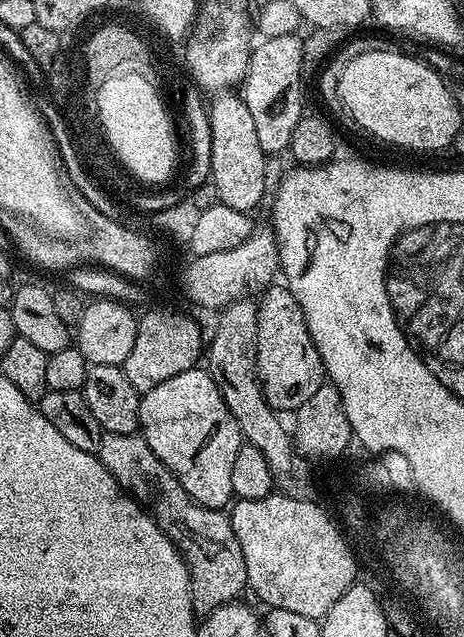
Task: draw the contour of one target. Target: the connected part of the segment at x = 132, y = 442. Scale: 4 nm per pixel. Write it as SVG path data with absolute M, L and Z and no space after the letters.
M141 432L128 435L103 433L96 456L116 479L118 486L125 489L153 517L177 547L190 572L195 614L212 613L221 605L239 600L243 596L241 593L247 592L244 551L240 551L240 539L236 539L229 512L209 509L193 501L176 475L172 475L172 471L160 463L156 451L148 447Z

